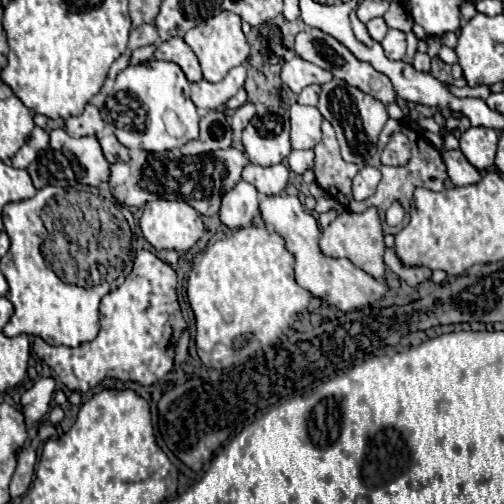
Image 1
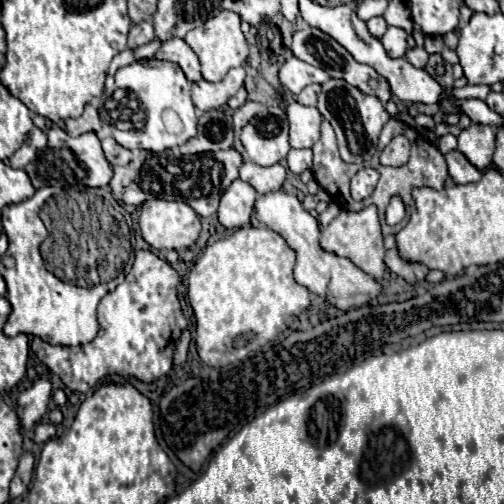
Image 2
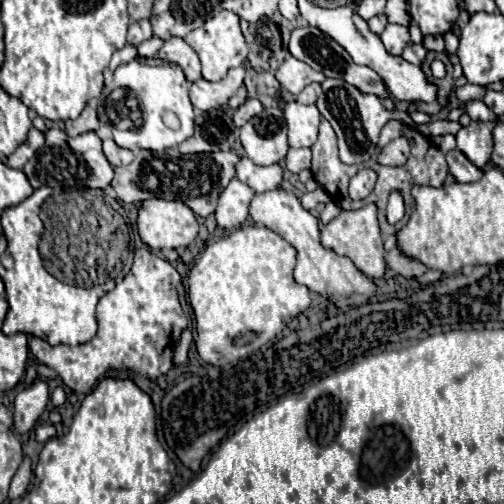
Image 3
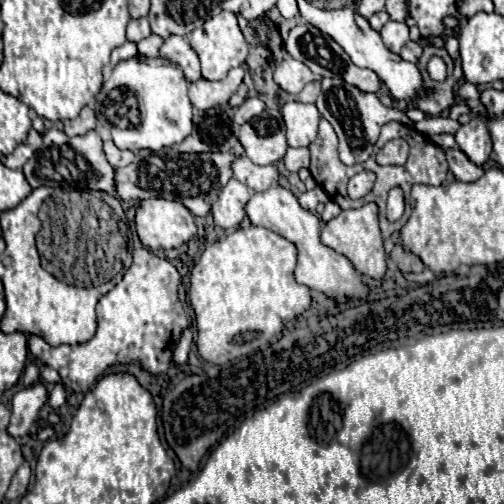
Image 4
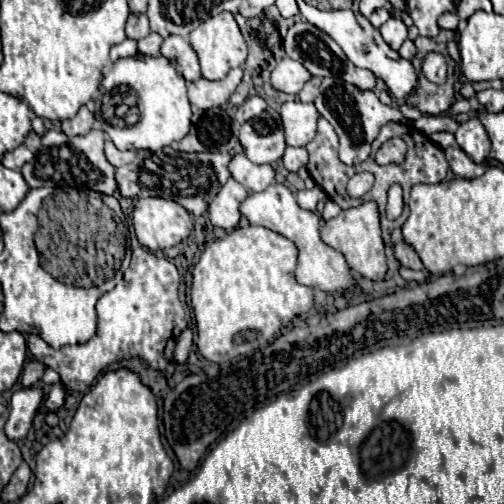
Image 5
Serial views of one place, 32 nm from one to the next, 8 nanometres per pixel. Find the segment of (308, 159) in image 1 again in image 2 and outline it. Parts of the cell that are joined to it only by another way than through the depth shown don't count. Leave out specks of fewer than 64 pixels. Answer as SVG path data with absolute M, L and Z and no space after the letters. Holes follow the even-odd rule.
M290 150L288 152L288 168L294 174L302 174L312 168L312 150Z

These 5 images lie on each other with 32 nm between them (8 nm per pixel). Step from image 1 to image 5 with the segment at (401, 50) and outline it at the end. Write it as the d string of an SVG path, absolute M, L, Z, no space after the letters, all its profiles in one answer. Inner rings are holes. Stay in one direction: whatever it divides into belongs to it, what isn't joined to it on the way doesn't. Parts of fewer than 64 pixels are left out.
M390 18L388 22L384 22L380 26L380 34L392 50L400 50L400 44L404 44L404 40L408 40L408 28L398 18Z

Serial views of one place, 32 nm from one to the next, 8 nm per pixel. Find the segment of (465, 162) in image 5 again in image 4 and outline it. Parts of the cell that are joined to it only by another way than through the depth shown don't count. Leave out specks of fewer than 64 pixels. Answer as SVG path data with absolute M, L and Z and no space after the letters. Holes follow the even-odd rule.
M458 148L448 150L446 152L446 160L448 160L450 172L456 176L456 180L462 180L462 182L474 182L484 172L484 168L476 166L474 162L470 162L470 158L462 150L458 150Z

